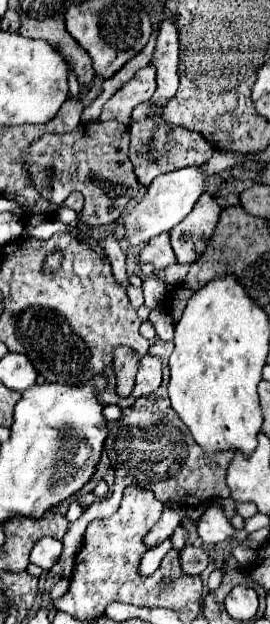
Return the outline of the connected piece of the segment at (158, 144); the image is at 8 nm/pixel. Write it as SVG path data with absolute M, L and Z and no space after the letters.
M162 112L150 114L144 120L138 120L130 126L130 162L134 174L142 186L150 186L152 180L160 174L174 172L188 166L200 166L212 156L214 148L204 142L200 134L194 134L182 126L172 126L162 118Z

